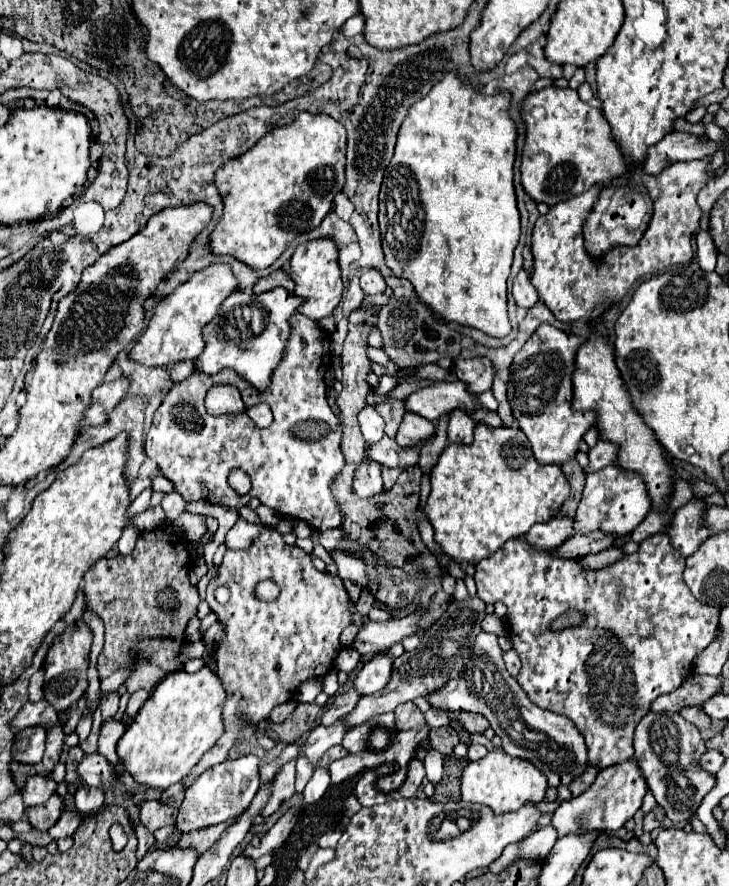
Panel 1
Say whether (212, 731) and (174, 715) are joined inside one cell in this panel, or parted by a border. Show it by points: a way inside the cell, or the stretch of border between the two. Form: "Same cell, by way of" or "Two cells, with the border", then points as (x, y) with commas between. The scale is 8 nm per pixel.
Same cell, by way of (190, 733)

